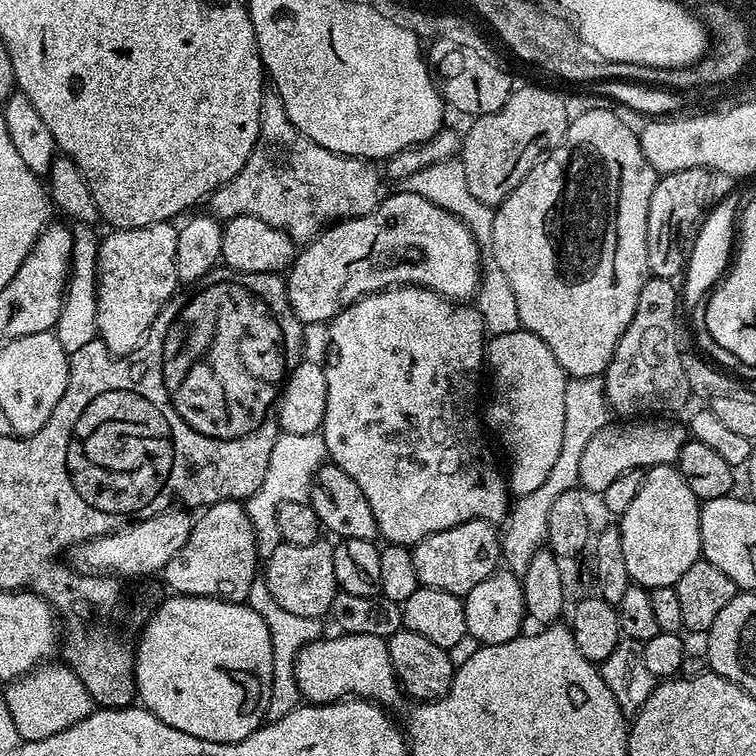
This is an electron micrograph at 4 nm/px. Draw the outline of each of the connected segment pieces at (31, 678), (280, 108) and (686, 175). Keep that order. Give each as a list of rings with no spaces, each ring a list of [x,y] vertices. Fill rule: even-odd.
[[[44,662],[21,676],[19,680],[7,681],[2,698],[14,718],[14,726],[18,734],[27,740],[50,738],[71,724],[77,724],[94,711],[94,701],[90,690],[82,686],[82,678],[78,678],[72,669],[63,663]]]
[[[265,91],[262,98],[262,110],[260,111],[260,133],[256,139],[255,146],[250,150],[250,158],[246,158],[246,162],[242,166],[242,170],[234,178],[230,178],[212,193],[210,197],[211,215],[219,218],[221,221],[227,222],[238,218],[239,216],[249,216],[250,218],[258,218],[262,222],[266,222],[270,226],[274,226],[278,230],[282,230],[294,242],[311,242],[324,231],[325,228],[341,221],[349,220],[351,216],[365,216],[376,211],[376,205],[382,199],[382,191],[380,192],[380,176],[376,173],[377,165],[367,160],[361,160],[358,156],[340,156],[337,152],[326,150],[322,146],[318,146],[318,142],[314,142],[306,134],[302,134],[294,126],[294,122],[290,122],[290,118],[284,109],[282,98],[276,95],[275,91]]]
[[[712,168],[665,172],[657,179],[648,211],[648,271],[653,277],[672,280],[687,269],[688,257],[708,220],[708,213],[721,200],[733,195],[732,184],[733,177]]]

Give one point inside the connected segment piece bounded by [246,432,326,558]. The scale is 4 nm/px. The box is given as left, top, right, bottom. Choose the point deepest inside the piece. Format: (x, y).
(289, 476)

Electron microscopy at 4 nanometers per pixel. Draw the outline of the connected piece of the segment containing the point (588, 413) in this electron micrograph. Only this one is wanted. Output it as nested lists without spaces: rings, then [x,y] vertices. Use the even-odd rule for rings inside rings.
[[[603,375],[571,377],[566,386],[566,423],[562,429],[562,446],[558,459],[554,461],[550,474],[546,474],[538,490],[519,497],[511,505],[503,525],[504,532],[502,528],[502,560],[507,571],[522,574],[530,566],[530,558],[534,558],[536,551],[545,543],[550,506],[557,500],[558,494],[579,485],[578,465],[582,463],[586,442],[590,442],[590,438],[594,438],[594,434],[598,434],[598,430],[602,430],[609,422],[610,409],[608,396],[604,392]]]

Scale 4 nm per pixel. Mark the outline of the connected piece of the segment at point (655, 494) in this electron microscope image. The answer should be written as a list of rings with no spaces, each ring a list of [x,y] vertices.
[[[656,464],[643,473],[638,494],[634,494],[634,502],[630,502],[630,510],[626,510],[618,520],[618,527],[622,534],[622,554],[626,558],[629,581],[635,582],[639,587],[646,589],[657,588],[658,586],[674,586],[678,582],[678,578],[682,578],[682,574],[686,574],[686,570],[690,570],[690,566],[694,566],[694,562],[701,559],[700,506],[701,501],[697,500],[694,490],[690,490],[690,486],[686,486],[686,478],[682,478],[679,468],[671,464]]]

